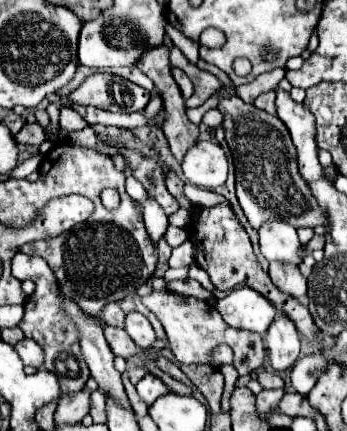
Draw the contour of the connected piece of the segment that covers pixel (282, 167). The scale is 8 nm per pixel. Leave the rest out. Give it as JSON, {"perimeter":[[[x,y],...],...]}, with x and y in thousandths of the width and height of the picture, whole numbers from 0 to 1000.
{"perimeter":[[[683,218],[631,232],[631,260],[643,265],[648,325],[671,353],[683,459],[723,524],[746,534],[764,510],[810,510],[850,529],[908,529],[937,520],[937,492],[919,483],[890,432],[856,399],[856,367],[833,302],[804,278],[804,269],[781,269],[764,255],[700,237]]]}

